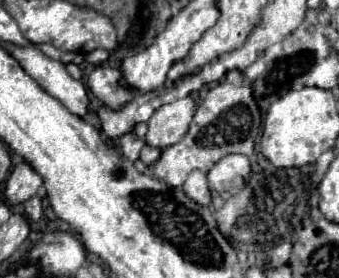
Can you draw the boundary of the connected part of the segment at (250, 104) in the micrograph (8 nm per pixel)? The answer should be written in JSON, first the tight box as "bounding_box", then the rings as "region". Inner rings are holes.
{"bounding_box":[153,69,261,187],"region":[[[231,69],[223,81],[209,89],[207,97],[193,115],[187,135],[179,143],[163,149],[161,157],[153,165],[153,173],[157,179],[171,187],[183,185],[193,169],[207,173],[219,159],[227,157],[229,153],[247,155],[251,159],[253,171],[261,171],[255,153],[255,139],[259,137],[259,131],[261,109],[253,97],[253,79],[249,79],[243,69]]]}

